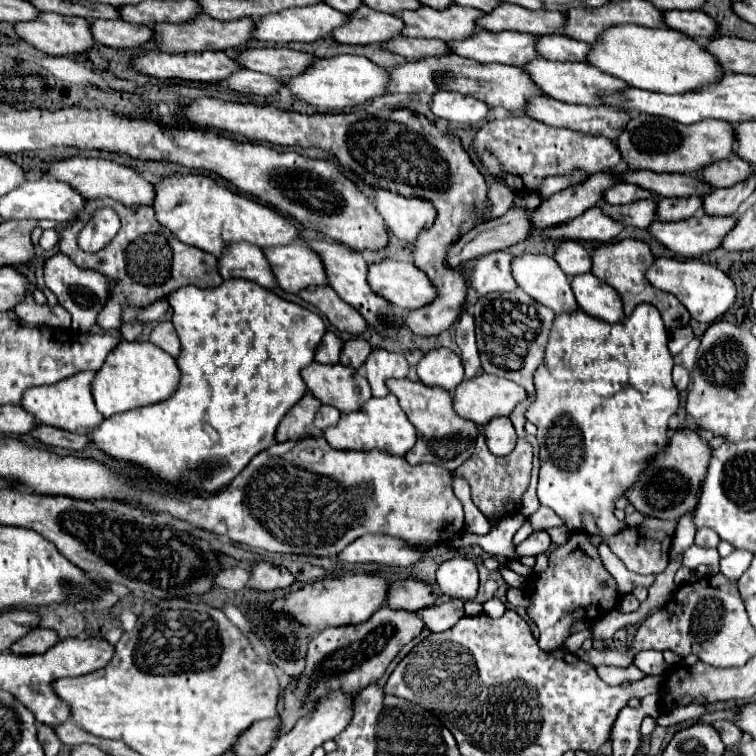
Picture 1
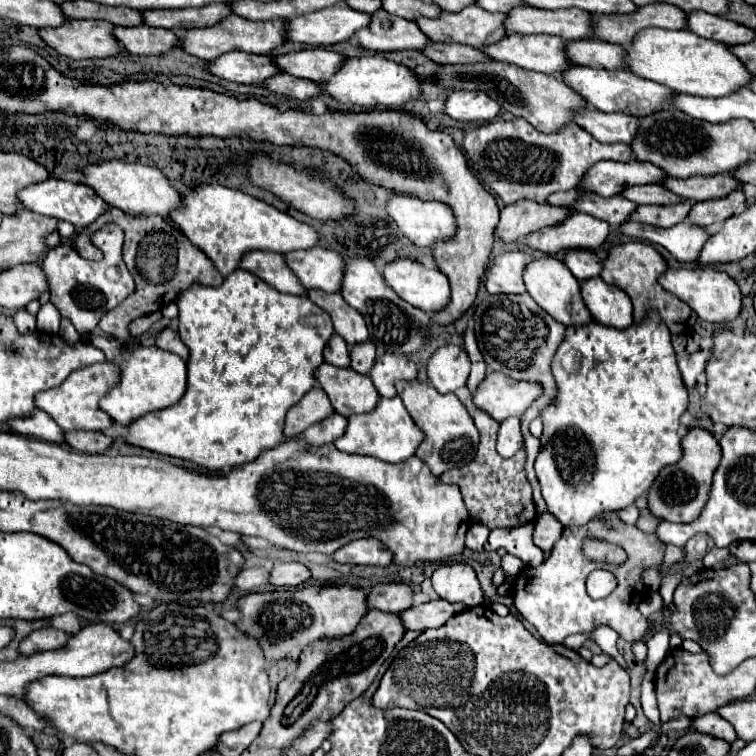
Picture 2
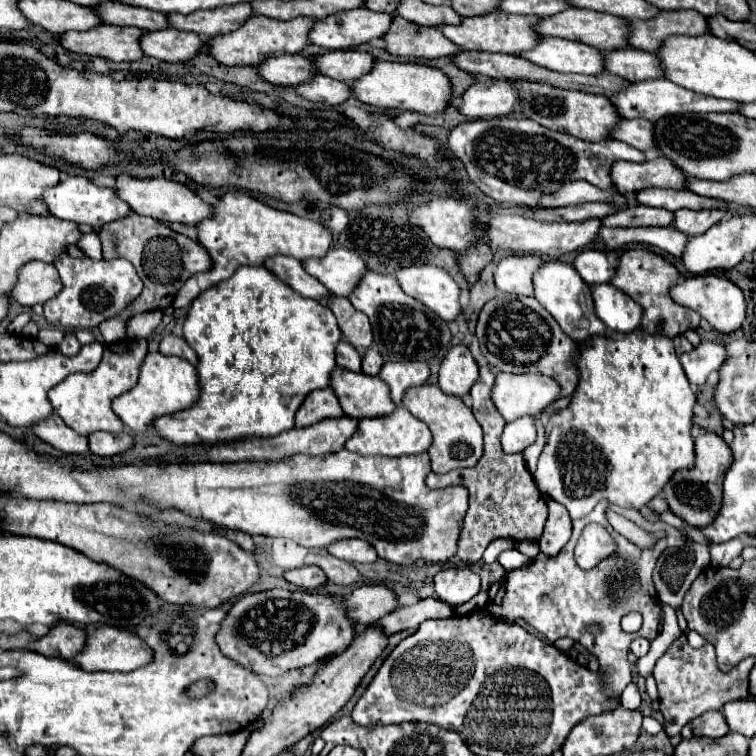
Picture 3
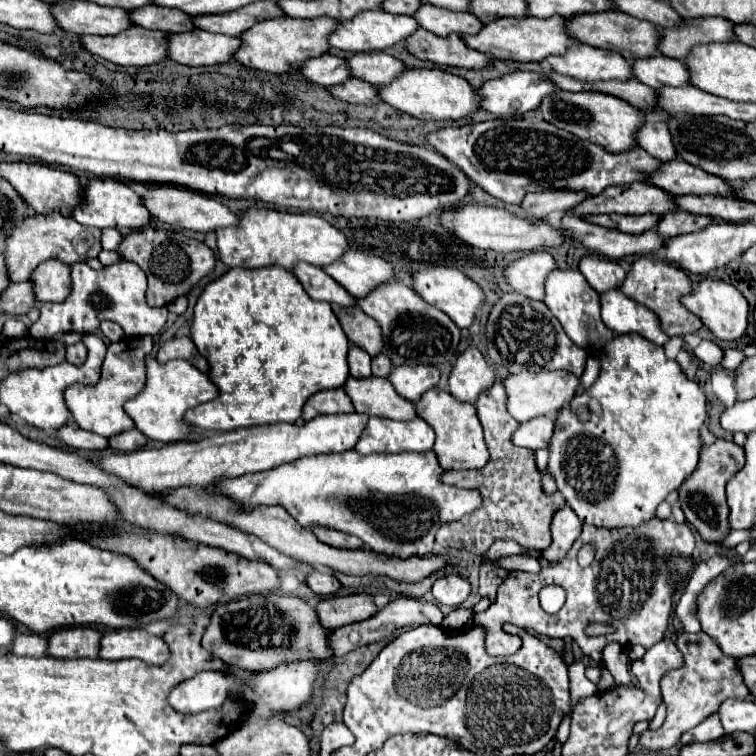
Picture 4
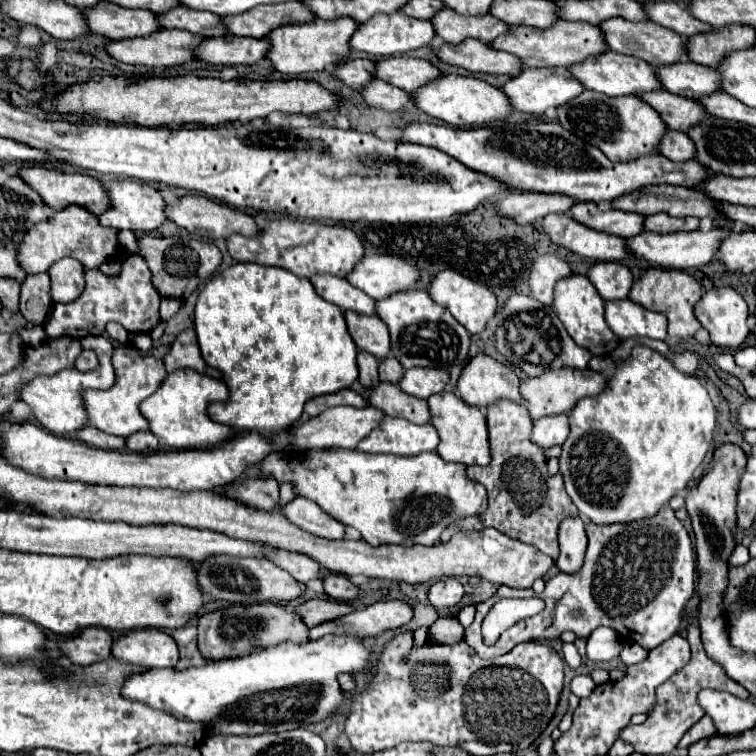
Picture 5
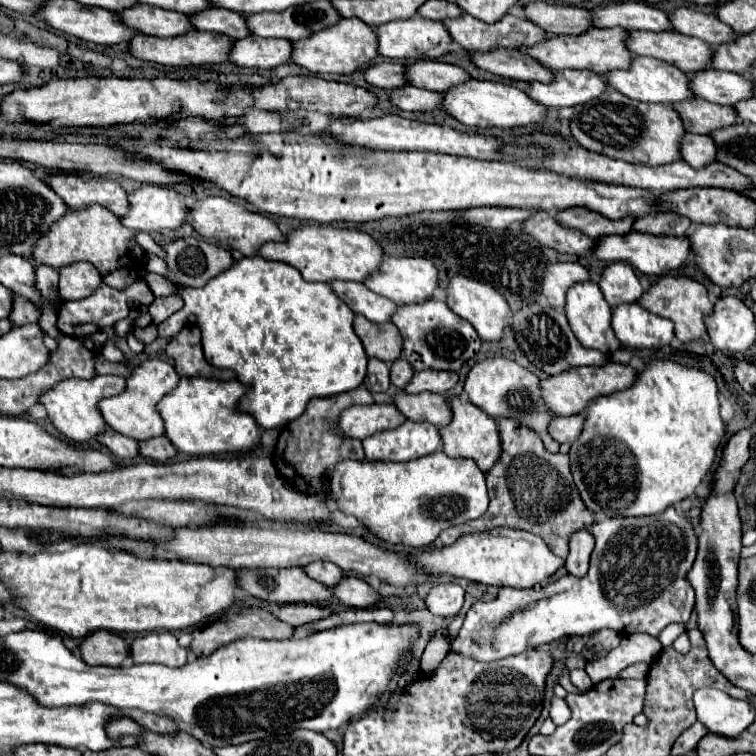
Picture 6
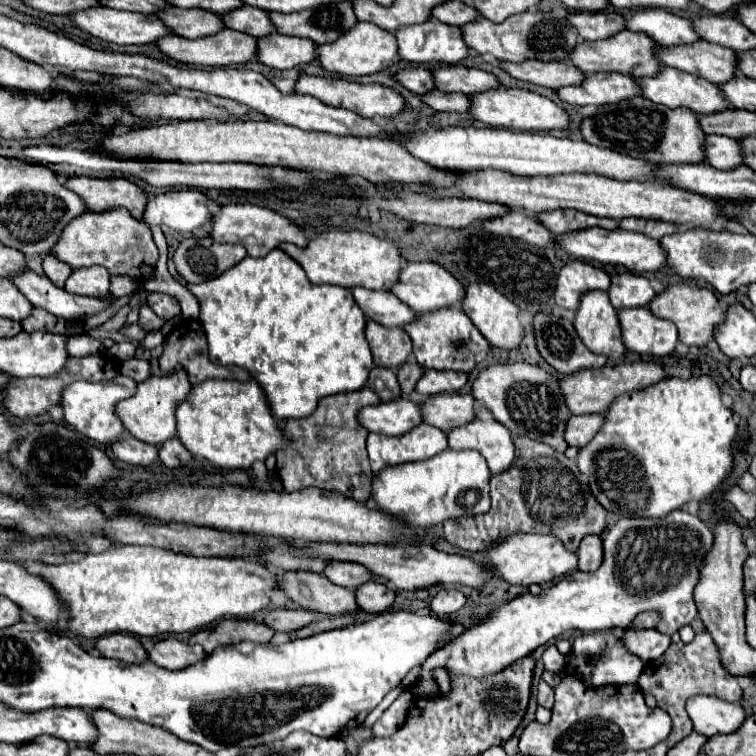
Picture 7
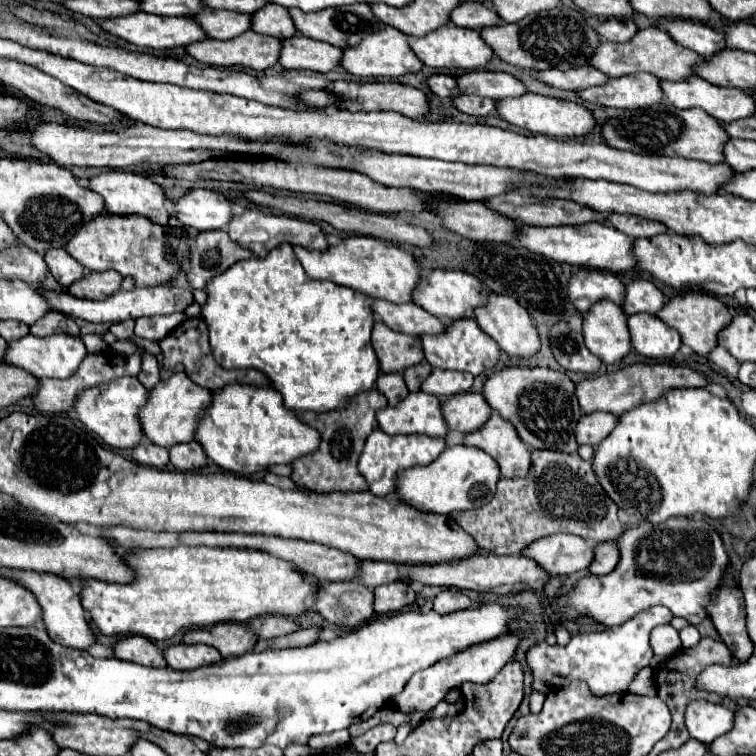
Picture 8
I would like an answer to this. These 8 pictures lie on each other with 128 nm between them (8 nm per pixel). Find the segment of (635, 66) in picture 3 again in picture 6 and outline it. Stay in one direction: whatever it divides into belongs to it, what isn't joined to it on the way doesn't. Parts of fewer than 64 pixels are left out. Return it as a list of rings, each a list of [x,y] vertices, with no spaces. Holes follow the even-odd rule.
[[[714,68],[688,74],[688,86],[696,98],[726,106],[732,106],[736,100],[752,98],[750,80],[746,76]]]

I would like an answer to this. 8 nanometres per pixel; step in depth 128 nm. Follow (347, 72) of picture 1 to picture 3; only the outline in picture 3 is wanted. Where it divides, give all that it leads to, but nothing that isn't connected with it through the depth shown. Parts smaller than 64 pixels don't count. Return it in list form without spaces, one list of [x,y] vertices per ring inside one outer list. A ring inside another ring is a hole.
[[[380,62],[370,68],[366,76],[352,82],[352,96],[364,104],[390,108],[390,110],[412,110],[418,114],[434,116],[442,114],[450,102],[450,80],[436,68],[422,64],[400,64],[400,62]]]

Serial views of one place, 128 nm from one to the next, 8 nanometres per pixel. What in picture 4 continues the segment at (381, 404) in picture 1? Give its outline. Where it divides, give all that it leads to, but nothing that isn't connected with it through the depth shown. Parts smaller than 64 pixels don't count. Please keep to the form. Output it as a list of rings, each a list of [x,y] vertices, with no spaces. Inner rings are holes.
[[[370,418],[354,450],[360,454],[426,452],[426,450],[432,450],[432,444],[434,444],[434,432],[420,418],[408,420],[408,422]]]

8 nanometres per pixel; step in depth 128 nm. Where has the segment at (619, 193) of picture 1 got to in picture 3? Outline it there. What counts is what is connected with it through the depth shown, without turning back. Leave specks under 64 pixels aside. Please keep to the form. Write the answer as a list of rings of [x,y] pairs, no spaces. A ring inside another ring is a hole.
[[[644,188],[634,194],[634,198],[640,204],[654,206],[654,208],[664,208],[670,212],[676,212],[680,208],[690,208],[690,210],[704,210],[704,208],[722,208],[726,206],[720,200],[708,200],[704,196],[692,196],[688,190],[668,190],[668,188]]]

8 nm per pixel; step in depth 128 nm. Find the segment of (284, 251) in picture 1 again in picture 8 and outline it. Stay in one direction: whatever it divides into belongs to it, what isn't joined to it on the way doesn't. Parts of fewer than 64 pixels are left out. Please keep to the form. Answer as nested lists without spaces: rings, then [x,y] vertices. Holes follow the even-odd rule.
[[[432,270],[422,272],[420,282],[412,294],[412,302],[436,316],[438,320],[444,320],[444,324],[458,320],[458,318],[472,318],[472,312],[476,306],[484,304],[490,290],[480,284],[474,276],[468,276],[466,272],[452,272],[452,270]]]

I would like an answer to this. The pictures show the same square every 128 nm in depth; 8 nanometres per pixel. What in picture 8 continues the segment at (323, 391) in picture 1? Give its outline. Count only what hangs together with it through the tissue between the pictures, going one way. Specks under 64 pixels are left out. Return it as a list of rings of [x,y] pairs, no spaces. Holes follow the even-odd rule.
[[[456,394],[442,402],[442,416],[448,430],[458,430],[462,434],[478,430],[490,416],[488,402],[482,394]]]

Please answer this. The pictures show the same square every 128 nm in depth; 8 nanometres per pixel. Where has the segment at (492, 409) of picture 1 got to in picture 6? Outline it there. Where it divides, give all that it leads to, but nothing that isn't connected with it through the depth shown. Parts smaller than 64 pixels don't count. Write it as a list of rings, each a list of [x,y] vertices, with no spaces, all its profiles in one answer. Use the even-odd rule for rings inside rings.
[[[606,362],[604,366],[598,366],[598,368],[588,368],[588,366],[570,368],[556,376],[540,380],[540,396],[554,416],[572,416],[572,414],[580,414],[592,398],[612,394],[632,386],[632,382],[636,380],[636,374],[638,372],[632,366],[624,366],[616,362]]]

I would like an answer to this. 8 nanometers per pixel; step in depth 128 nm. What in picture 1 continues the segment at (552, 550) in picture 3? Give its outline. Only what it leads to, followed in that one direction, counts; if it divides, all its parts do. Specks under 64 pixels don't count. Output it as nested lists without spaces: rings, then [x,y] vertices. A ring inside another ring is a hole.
[[[532,532],[522,544],[516,546],[518,556],[538,556],[550,550],[550,536],[546,532]]]

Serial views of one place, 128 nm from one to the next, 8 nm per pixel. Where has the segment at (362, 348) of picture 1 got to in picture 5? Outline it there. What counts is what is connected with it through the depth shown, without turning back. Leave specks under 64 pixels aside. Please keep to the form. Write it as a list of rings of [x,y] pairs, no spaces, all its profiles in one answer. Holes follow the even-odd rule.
[[[392,356],[384,358],[378,366],[378,374],[380,374],[380,380],[382,382],[392,382],[392,384],[398,384],[400,382],[400,376],[404,374],[404,368],[400,368],[400,362]]]

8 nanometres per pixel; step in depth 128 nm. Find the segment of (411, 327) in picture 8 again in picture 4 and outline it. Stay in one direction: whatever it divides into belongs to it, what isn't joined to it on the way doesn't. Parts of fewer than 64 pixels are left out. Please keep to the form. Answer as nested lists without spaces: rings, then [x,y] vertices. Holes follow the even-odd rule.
[[[298,262],[298,264],[294,264],[292,274],[296,276],[296,280],[302,284],[302,288],[308,292],[308,296],[312,300],[324,300],[330,304],[334,302],[338,306],[354,306],[356,304],[356,298],[348,296],[348,292],[344,292],[344,288],[340,288],[340,284],[336,284],[318,266]]]

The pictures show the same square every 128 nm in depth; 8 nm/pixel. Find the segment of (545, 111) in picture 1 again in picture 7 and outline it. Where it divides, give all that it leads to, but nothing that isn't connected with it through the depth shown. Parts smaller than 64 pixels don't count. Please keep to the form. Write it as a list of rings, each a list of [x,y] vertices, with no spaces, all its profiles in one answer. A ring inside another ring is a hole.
[[[706,136],[704,154],[704,162],[712,168],[728,170],[740,164],[740,148],[736,148],[736,140],[728,136]]]

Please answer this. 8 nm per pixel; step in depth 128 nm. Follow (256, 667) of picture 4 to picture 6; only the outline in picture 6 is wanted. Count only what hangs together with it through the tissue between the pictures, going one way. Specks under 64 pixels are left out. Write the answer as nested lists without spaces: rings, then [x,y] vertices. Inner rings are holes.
[[[242,608],[234,618],[214,620],[208,626],[192,632],[192,652],[196,656],[210,656],[214,650],[242,638],[274,638],[284,640],[294,634],[294,626],[280,622],[264,608]]]

